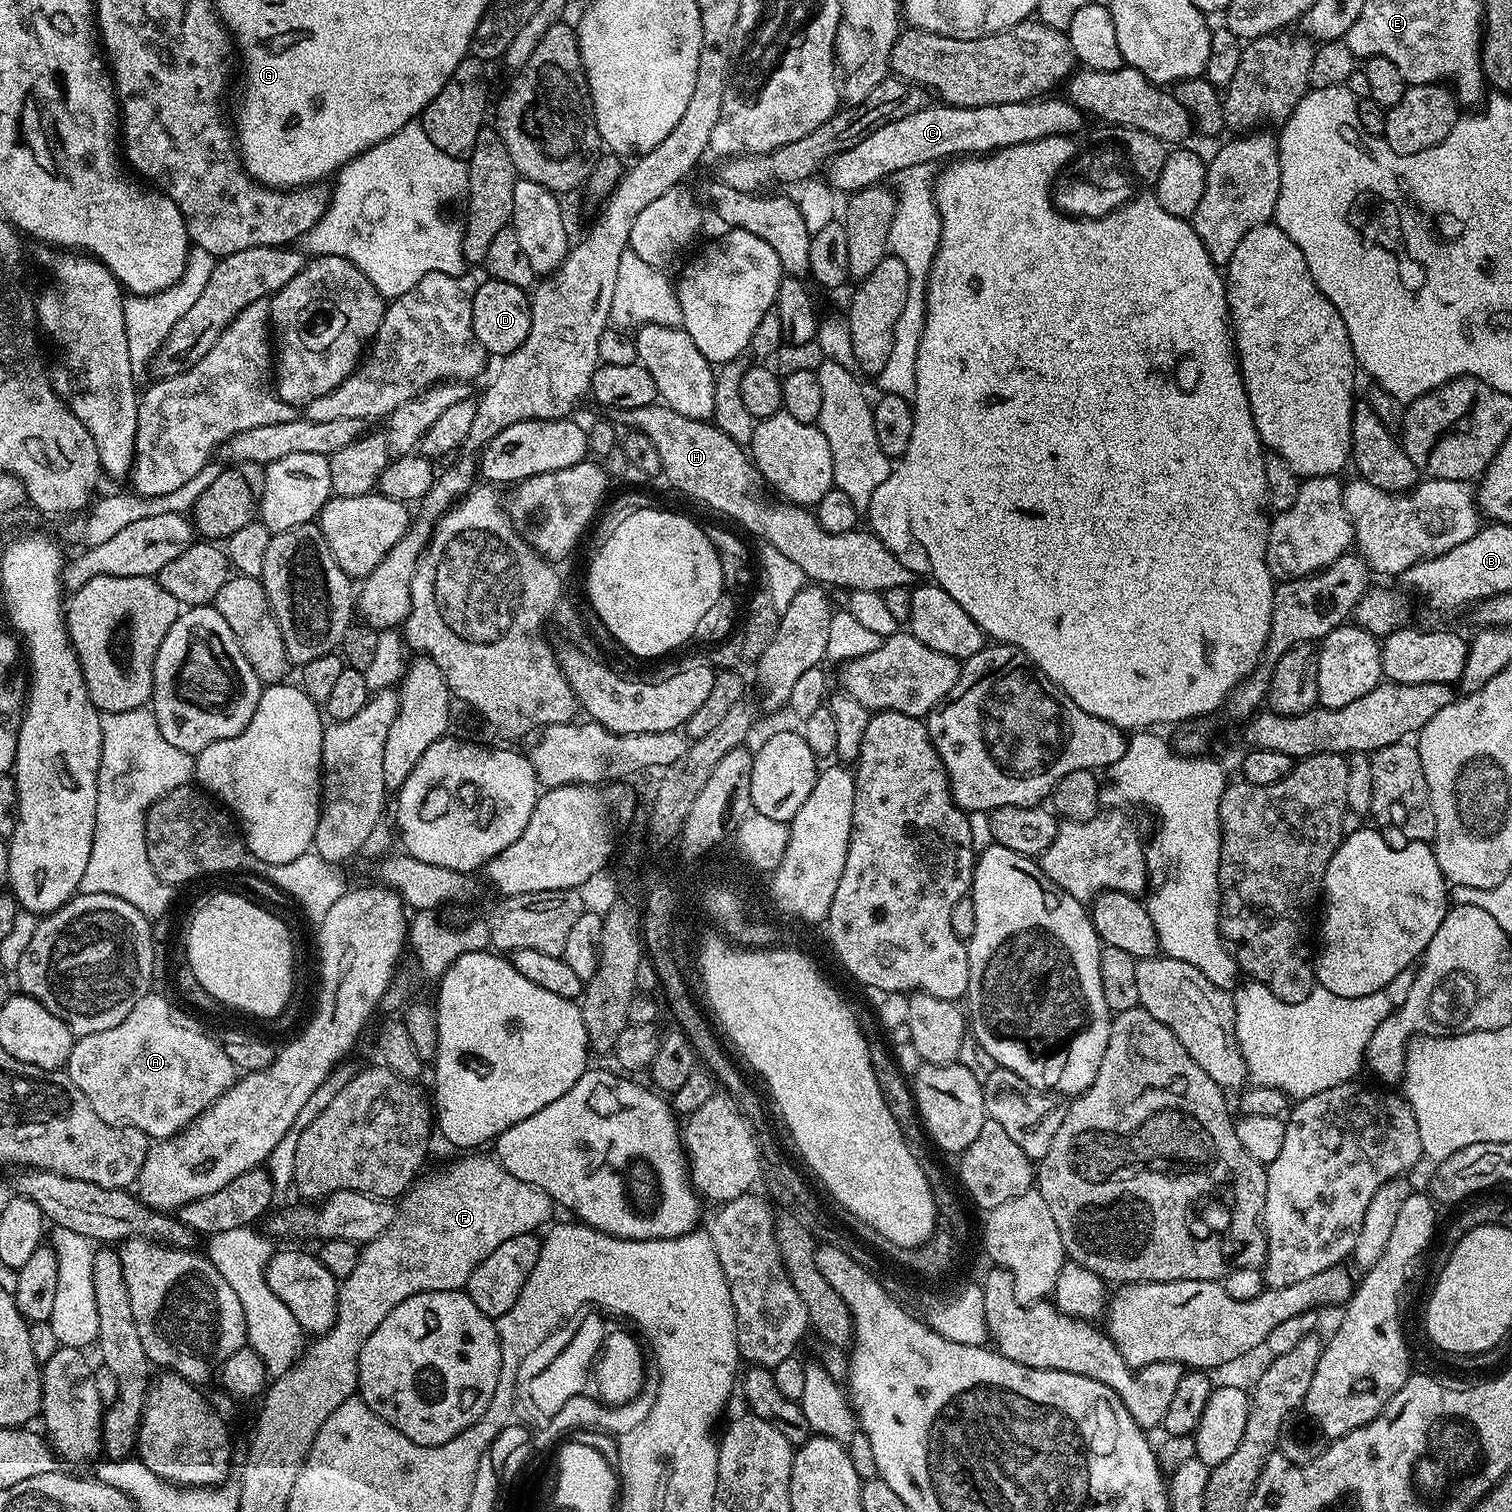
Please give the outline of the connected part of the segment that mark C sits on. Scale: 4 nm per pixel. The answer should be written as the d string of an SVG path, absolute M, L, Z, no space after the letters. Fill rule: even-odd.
M1052 98L973 108L959 108L943 102L929 103L917 112L873 127L872 133L862 138L858 146L832 157L832 161L826 165L827 183L837 193L853 194L863 188L879 185L883 176L891 177L908 166L931 165L932 160L947 161L965 154L991 154L1002 148L1051 136L1075 137L1076 131L1086 121L1085 113L1075 108L1067 98L1048 99Z

